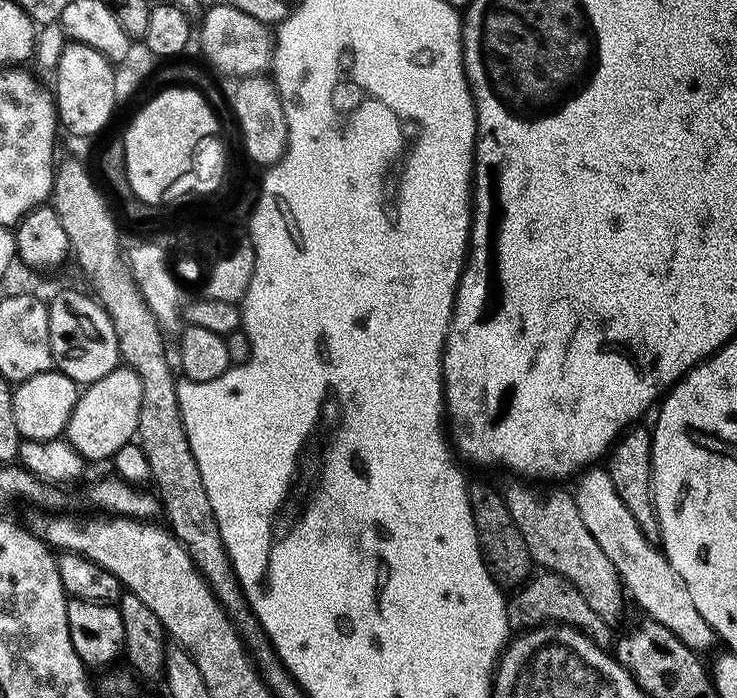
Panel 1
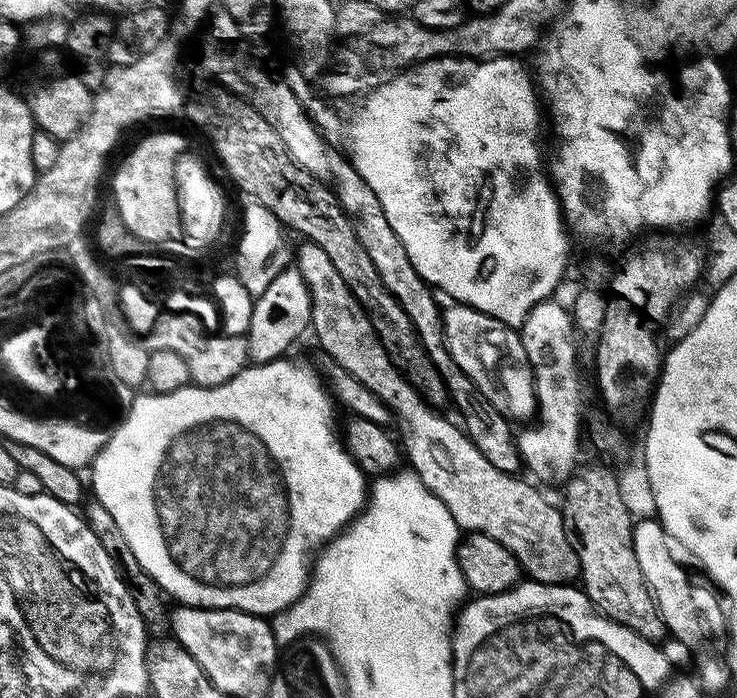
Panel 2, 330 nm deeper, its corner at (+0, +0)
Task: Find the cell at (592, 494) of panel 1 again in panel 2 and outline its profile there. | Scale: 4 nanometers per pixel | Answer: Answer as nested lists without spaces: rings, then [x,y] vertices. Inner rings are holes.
[[[453,303],[442,312],[444,345],[450,350],[452,361],[474,382],[480,395],[509,421],[531,421],[537,415],[536,384],[532,380],[527,356],[520,341],[520,333],[511,324],[494,318],[467,304]]]

